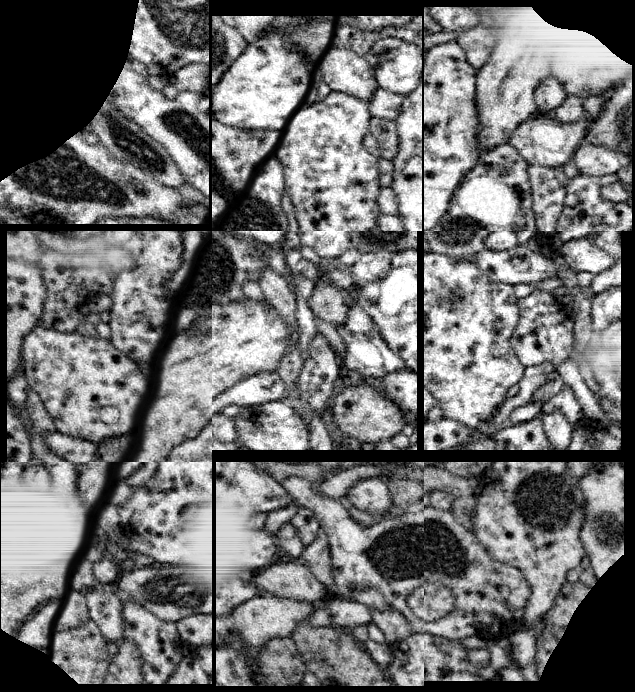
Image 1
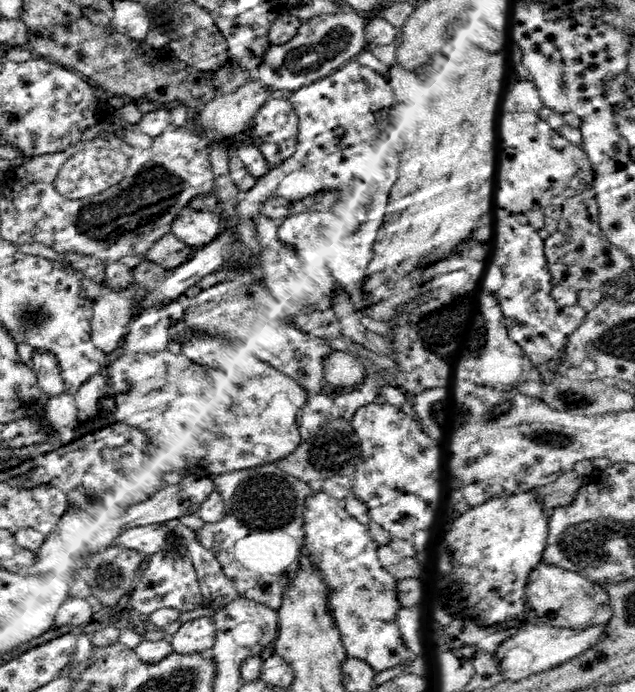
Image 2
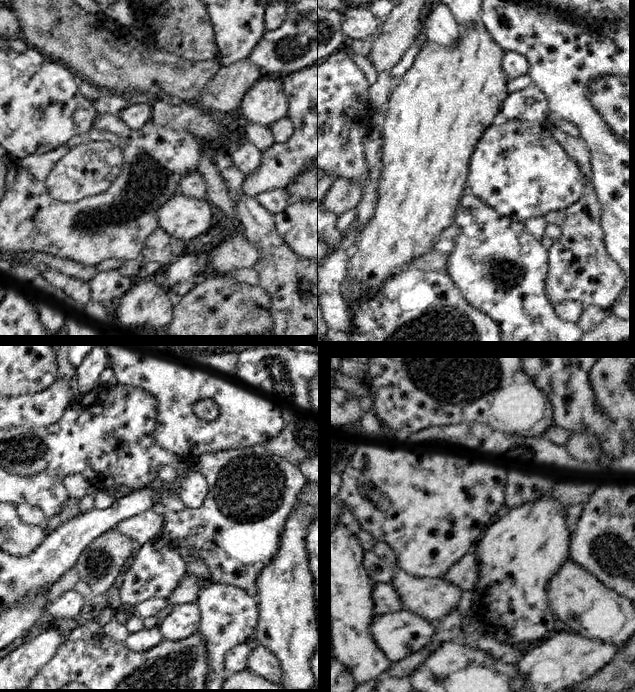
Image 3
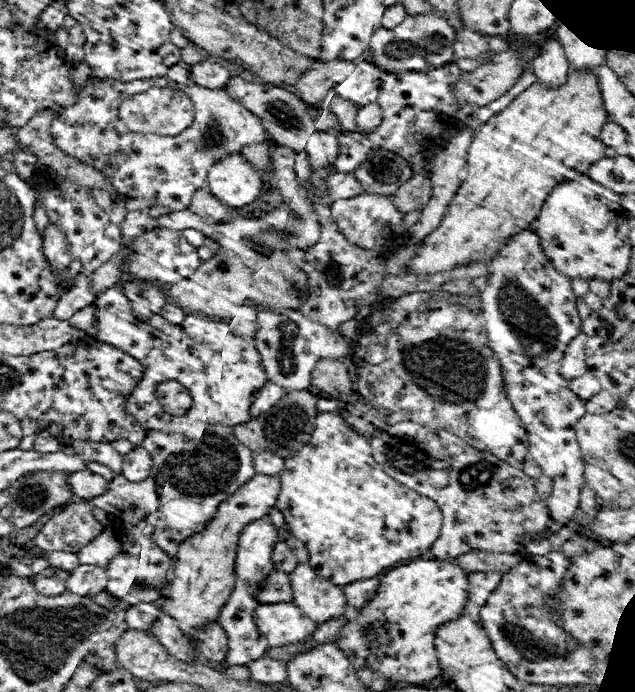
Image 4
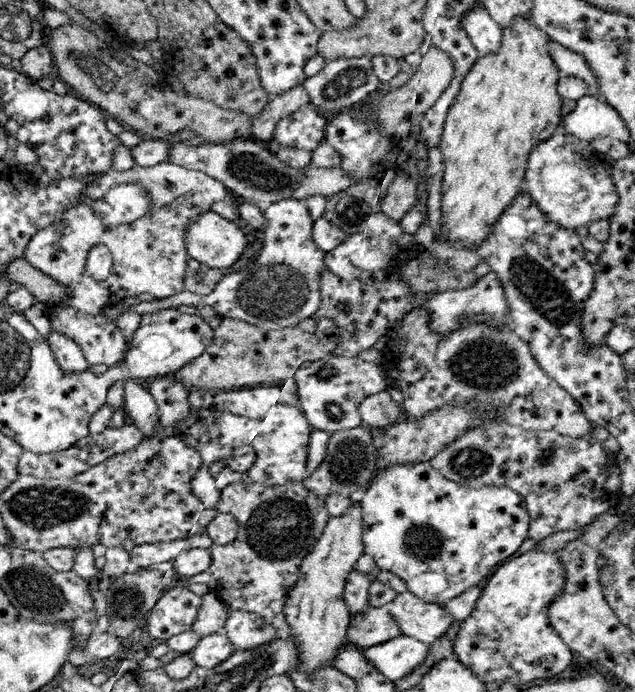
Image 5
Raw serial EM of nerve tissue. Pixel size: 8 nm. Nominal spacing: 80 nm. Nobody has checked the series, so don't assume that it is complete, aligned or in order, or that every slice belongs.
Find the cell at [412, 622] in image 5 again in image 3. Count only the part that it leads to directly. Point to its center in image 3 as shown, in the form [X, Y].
[431, 598]

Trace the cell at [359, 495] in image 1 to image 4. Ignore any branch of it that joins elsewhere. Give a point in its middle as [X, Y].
[233, 181]

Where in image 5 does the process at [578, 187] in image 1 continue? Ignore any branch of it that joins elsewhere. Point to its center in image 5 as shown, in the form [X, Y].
[176, 612]

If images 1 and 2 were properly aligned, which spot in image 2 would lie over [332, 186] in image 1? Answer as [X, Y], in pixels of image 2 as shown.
[419, 490]

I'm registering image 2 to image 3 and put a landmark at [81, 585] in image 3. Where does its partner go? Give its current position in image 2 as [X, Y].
[92, 593]

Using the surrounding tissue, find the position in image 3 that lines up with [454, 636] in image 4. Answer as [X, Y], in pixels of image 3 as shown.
[558, 582]

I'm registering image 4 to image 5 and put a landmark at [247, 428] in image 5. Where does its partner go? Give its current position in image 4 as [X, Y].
[204, 363]

